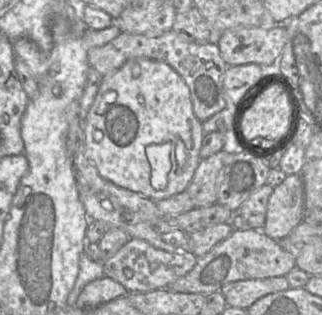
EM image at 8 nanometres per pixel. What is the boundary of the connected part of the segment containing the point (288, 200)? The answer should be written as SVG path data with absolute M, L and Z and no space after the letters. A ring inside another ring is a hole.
M300 174L288 175L271 194L262 231L279 241L286 238L304 218L304 183Z

